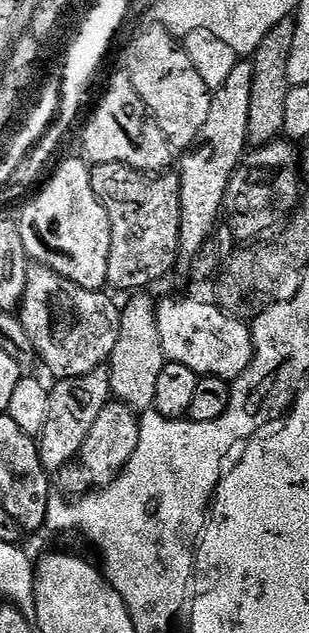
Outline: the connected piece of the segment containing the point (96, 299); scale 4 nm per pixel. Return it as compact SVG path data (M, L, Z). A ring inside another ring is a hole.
M35 267L30 270L27 274L27 286L25 287L25 291L23 292L23 300L21 302L21 308L18 310L17 317L19 321L22 322L24 327L24 331L28 333L29 339L33 343L33 347L35 348L37 355L45 355L45 359L42 362L44 366L53 365L55 370L57 371L57 379L74 379L77 377L83 377L86 373L91 373L95 369L100 368L97 363L97 359L104 359L110 362L111 352L113 351L113 347L117 343L117 339L119 338L119 319L121 316L120 310L115 309L115 305L110 301L109 298L106 297L106 292L103 291L92 291L90 289L83 289L79 285L75 285L72 281L68 281L66 277L61 276L59 273L55 273L49 268L46 267Z

